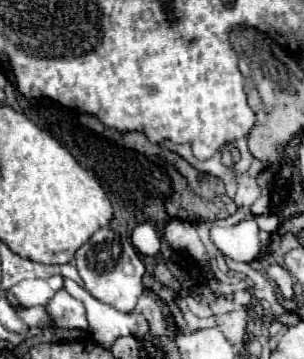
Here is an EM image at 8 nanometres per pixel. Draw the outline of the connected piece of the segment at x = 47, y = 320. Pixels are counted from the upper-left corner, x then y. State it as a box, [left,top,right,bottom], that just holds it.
[16,306,54,328]

